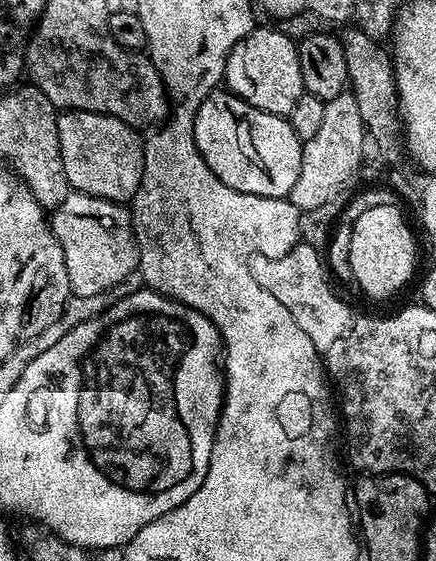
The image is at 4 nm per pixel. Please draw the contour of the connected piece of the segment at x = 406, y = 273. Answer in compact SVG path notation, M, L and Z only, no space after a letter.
M399 206L371 208L351 227L349 258L352 259L353 284L359 285L370 297L390 297L400 292L414 277L414 268L418 265L418 245L401 211Z

